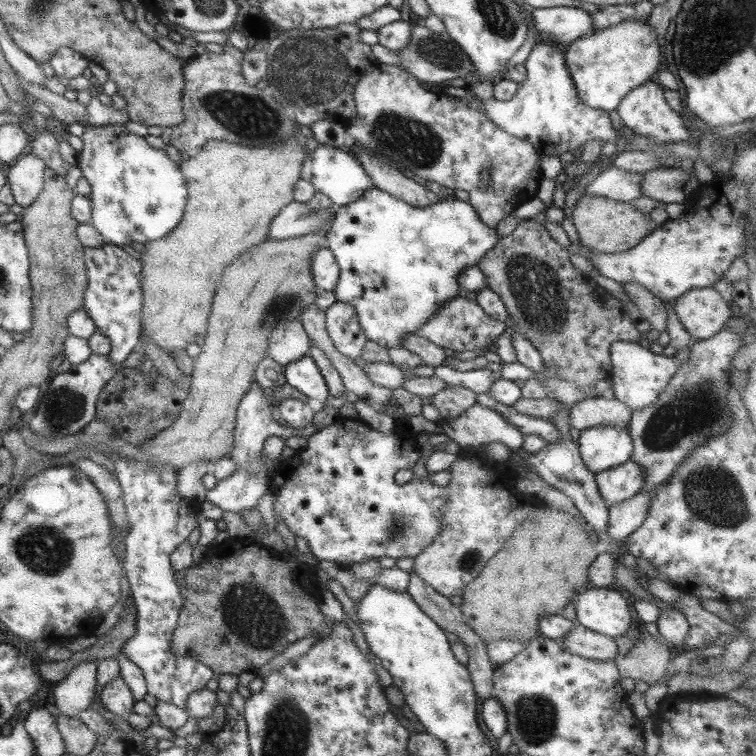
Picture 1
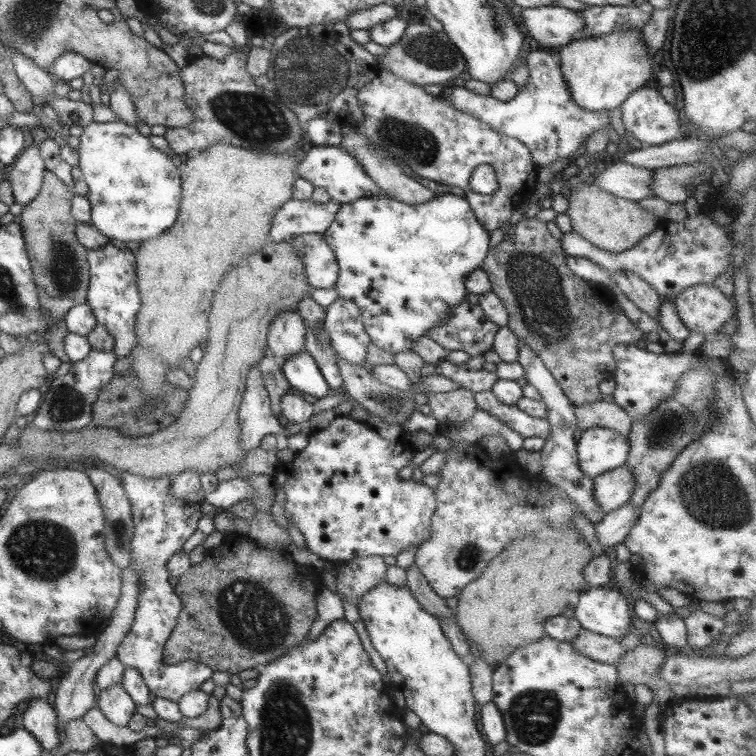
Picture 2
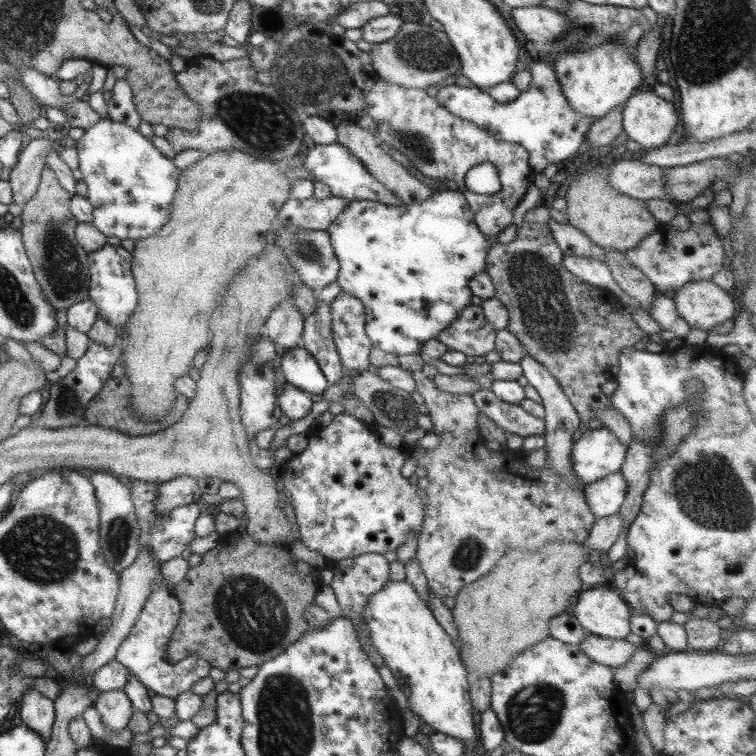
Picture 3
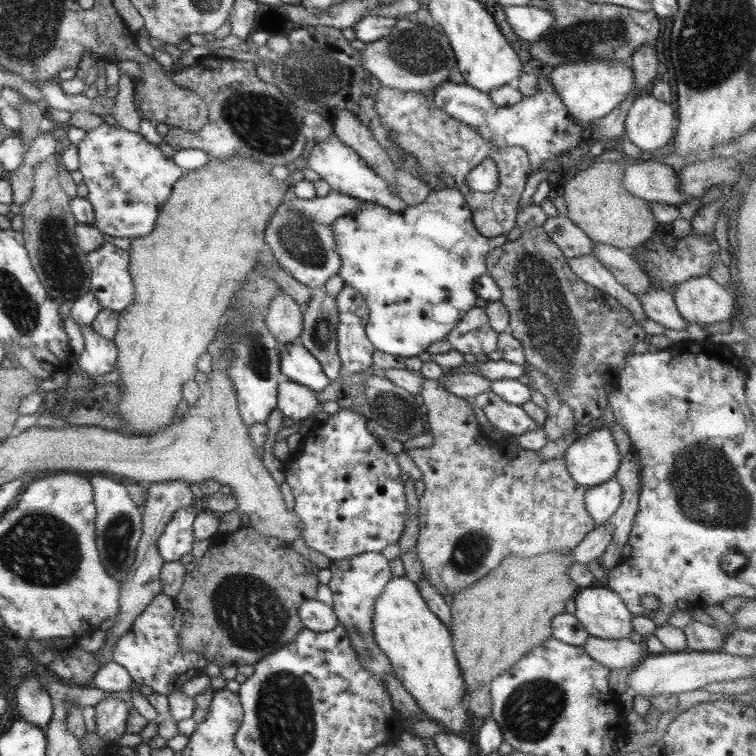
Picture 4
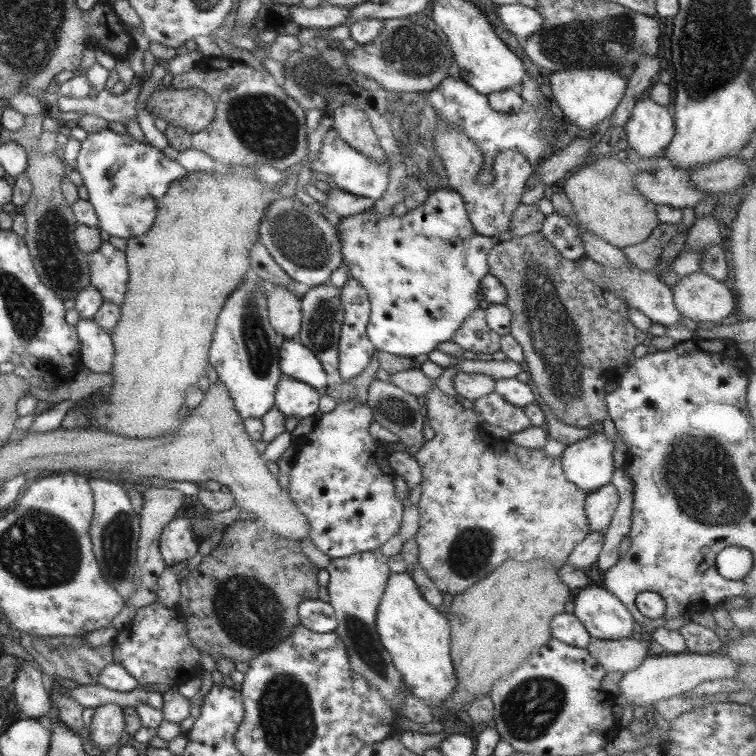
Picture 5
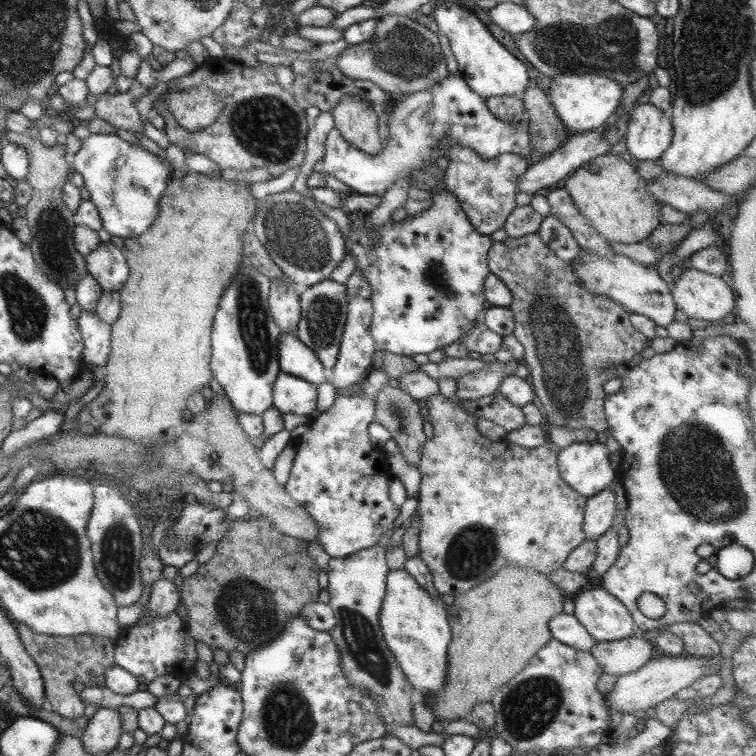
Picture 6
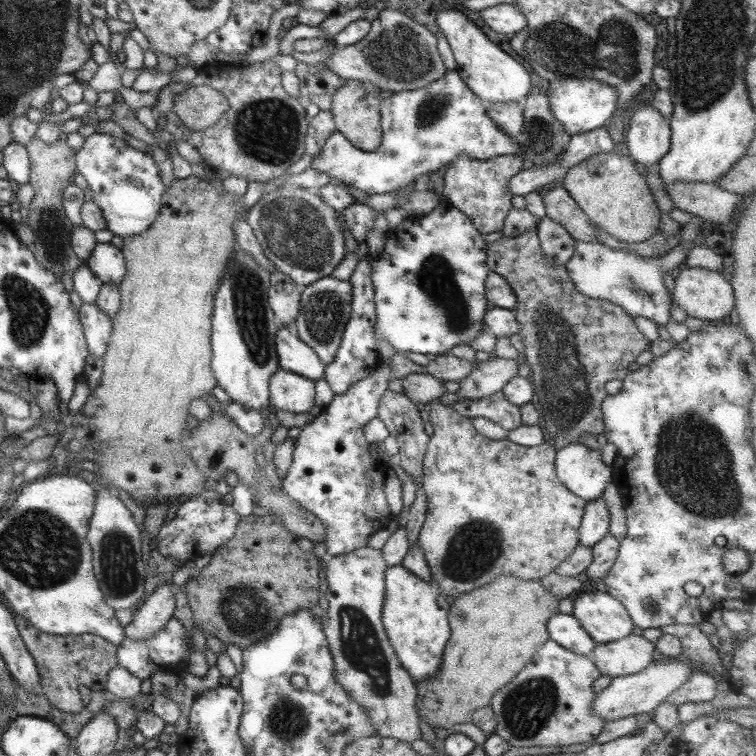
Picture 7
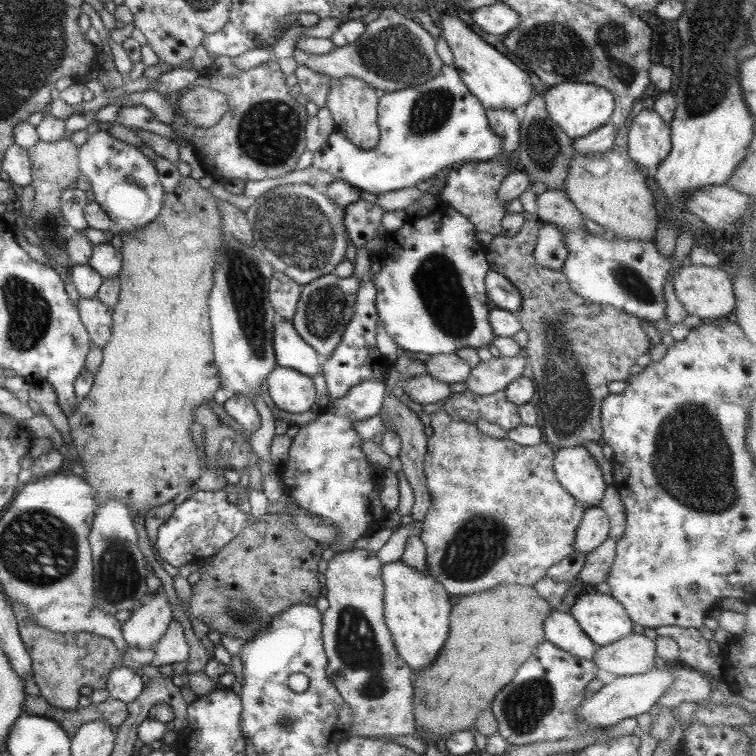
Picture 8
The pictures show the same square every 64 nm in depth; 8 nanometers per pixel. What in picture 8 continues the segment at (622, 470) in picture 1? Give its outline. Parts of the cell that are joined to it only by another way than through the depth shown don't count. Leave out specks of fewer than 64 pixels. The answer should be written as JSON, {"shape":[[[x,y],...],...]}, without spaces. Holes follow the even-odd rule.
{"shape":[[[599,507],[584,509],[579,526],[575,530],[573,551],[585,555],[595,549],[607,539],[609,523],[607,514]]]}

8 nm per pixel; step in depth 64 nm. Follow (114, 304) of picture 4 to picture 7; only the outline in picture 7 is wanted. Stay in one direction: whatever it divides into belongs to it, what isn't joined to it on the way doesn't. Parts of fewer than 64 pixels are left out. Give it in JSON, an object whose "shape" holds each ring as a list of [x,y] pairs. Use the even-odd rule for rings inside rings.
{"shape":[[[96,243],[85,265],[102,284],[119,285],[125,272],[122,252],[111,243]]]}

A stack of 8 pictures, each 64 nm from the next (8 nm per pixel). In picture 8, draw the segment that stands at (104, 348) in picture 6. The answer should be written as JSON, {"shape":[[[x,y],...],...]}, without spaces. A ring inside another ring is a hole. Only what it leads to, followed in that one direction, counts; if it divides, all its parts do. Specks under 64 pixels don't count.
{"shape":[[[77,296],[76,307],[80,321],[89,334],[91,346],[102,349],[110,338],[112,309],[99,302],[97,296],[93,298]]]}

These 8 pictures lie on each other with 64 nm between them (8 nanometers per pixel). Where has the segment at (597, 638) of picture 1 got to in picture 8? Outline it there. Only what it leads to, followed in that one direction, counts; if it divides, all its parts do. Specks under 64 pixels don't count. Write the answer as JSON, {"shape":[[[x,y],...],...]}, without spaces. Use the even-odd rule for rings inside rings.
{"shape":[[[631,633],[612,644],[601,646],[591,661],[601,670],[615,676],[631,676],[649,671],[654,666],[656,646],[643,634]]]}

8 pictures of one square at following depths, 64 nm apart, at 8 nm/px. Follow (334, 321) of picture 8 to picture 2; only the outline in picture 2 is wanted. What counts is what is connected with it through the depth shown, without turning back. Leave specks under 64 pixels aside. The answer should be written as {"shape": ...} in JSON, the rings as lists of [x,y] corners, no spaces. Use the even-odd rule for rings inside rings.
{"shape":[[[321,320],[321,326],[317,328],[317,332],[313,332],[311,328],[306,328],[303,348],[313,358],[319,373],[330,389],[337,390],[342,386],[342,378],[336,366],[337,354],[331,348],[330,338],[325,332],[324,320]]]}

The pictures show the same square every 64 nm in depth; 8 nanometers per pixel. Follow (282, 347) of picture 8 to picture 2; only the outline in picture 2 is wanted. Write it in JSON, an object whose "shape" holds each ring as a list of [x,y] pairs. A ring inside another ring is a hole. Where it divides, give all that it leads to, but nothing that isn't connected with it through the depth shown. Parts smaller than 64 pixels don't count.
{"shape":[[[301,350],[299,354],[290,355],[284,361],[281,367],[283,376],[289,386],[297,392],[315,396],[317,399],[323,398],[323,396],[330,393],[331,389],[319,373],[316,363],[307,351]]]}

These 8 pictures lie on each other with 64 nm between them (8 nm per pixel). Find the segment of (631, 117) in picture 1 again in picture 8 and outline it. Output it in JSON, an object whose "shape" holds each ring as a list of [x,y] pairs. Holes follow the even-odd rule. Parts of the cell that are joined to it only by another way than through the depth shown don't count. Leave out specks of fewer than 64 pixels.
{"shape":[[[648,107],[631,120],[624,148],[628,158],[642,171],[657,167],[670,150],[670,127]]]}

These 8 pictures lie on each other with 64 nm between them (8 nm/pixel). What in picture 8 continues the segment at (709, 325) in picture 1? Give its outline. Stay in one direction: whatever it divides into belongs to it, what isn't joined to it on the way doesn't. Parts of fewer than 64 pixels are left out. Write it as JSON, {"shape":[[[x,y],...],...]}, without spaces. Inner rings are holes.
{"shape":[[[686,263],[671,276],[673,290],[677,300],[683,305],[683,308],[693,316],[697,316],[702,321],[713,321],[720,317],[728,316],[731,318],[735,296],[731,276],[727,276],[723,270],[711,266],[699,266]]]}

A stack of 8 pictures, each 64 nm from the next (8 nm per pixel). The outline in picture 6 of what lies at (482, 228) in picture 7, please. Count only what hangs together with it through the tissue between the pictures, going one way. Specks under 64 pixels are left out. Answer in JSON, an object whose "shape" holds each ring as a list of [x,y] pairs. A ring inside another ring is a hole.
{"shape":[[[452,144],[444,152],[447,158],[443,183],[446,191],[455,195],[459,207],[471,227],[482,236],[489,236],[504,228],[509,212],[516,207],[517,178],[528,168],[528,162],[517,154],[503,154],[490,160],[482,160],[471,148]]]}

